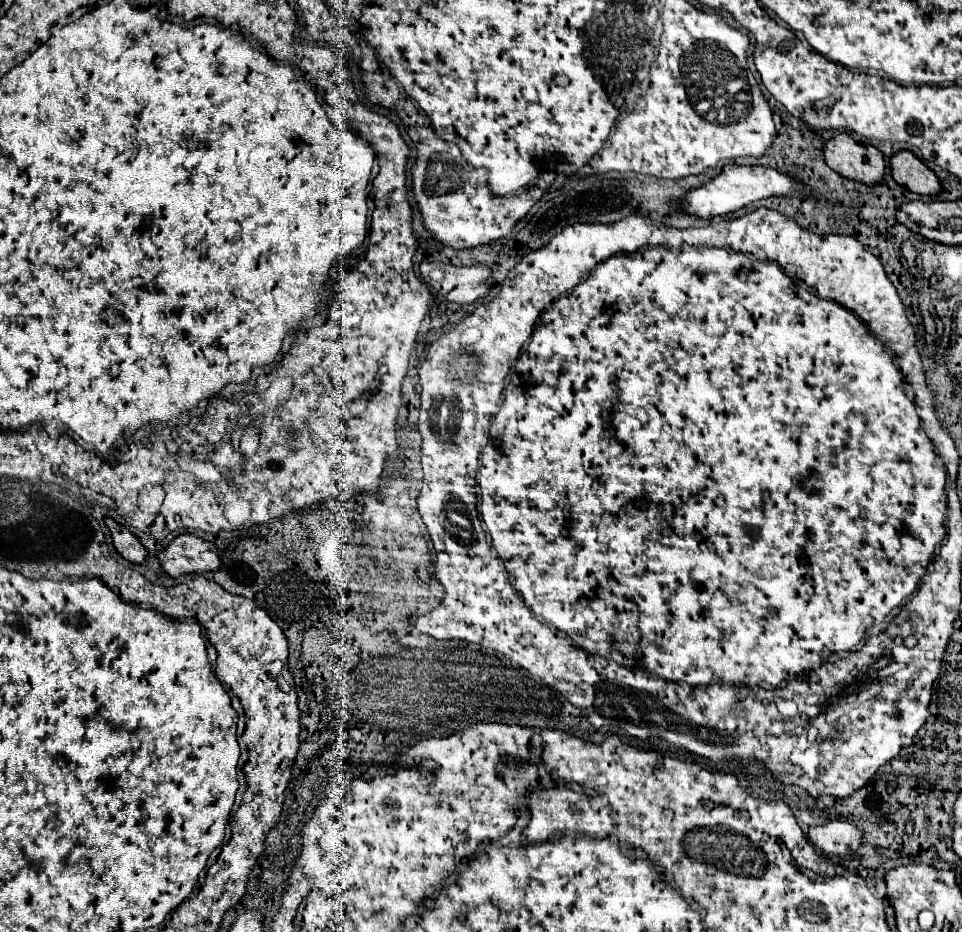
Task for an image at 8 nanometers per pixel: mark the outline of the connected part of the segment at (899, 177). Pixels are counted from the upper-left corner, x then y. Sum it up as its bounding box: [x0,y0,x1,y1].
[891,150,941,196]

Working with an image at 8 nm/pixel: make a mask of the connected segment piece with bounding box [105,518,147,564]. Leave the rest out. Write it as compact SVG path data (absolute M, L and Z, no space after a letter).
M105 518L105 524L111 530L111 538L113 538L113 546L115 550L129 562L133 564L143 564L147 558L147 550L145 546L137 540L135 534L131 534L127 528L123 528L121 524L117 524L113 518Z

